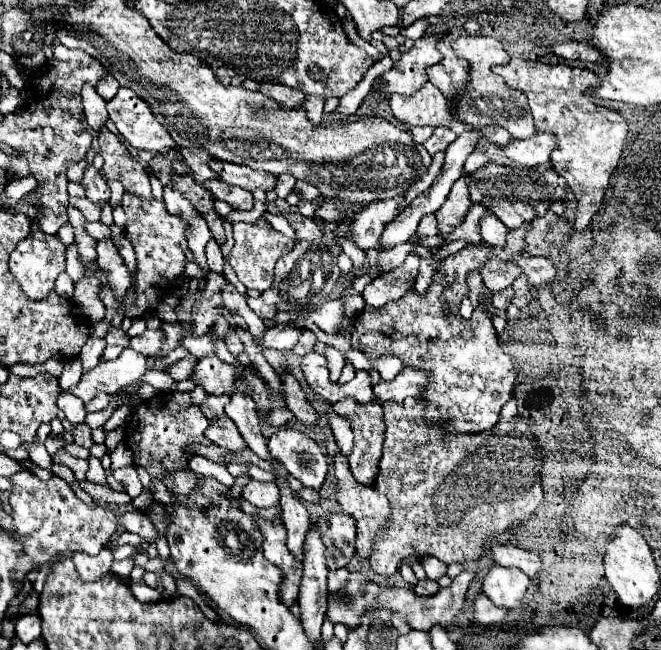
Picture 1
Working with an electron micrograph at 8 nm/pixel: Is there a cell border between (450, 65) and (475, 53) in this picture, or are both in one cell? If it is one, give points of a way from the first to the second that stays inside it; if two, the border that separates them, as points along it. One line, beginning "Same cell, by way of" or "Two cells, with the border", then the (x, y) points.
Two cells, with the border (450, 41), (454, 53), (458, 57), (466, 58), (470, 64), (470, 82), (468, 88), (461, 92), (461, 95), (457, 98), (455, 118)

